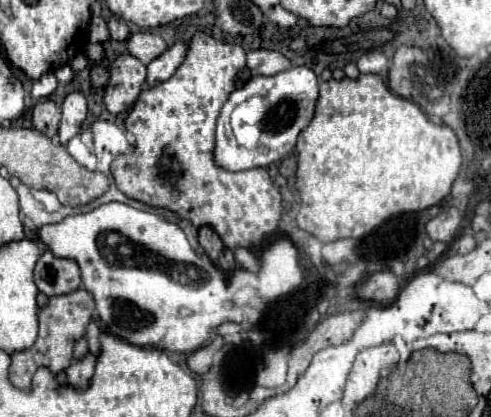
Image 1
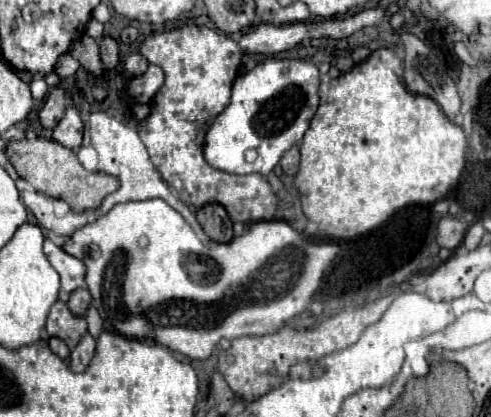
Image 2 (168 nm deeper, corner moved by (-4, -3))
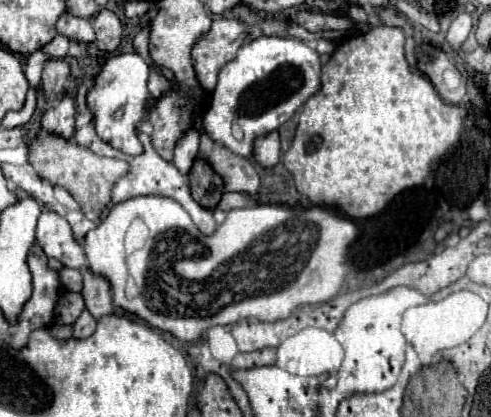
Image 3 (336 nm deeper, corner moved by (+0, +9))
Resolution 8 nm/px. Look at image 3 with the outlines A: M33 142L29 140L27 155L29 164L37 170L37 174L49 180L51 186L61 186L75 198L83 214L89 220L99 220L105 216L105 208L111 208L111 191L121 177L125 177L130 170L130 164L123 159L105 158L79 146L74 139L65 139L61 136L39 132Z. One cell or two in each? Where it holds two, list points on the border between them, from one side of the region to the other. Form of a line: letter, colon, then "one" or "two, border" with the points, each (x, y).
A: one

